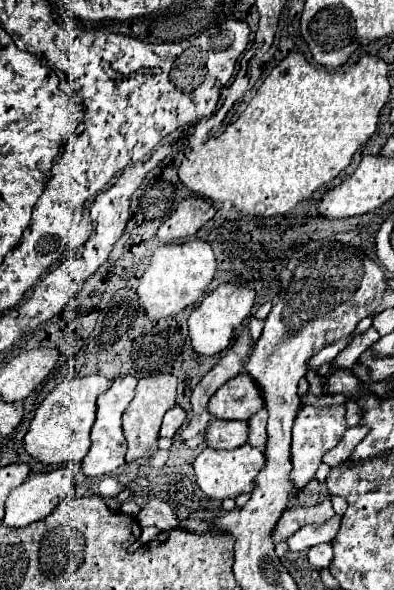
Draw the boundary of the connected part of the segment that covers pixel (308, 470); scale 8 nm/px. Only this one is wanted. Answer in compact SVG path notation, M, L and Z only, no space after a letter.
M345 404L330 405L324 407L306 406L294 422L292 428L292 472L290 482L296 486L296 490L302 490L316 474L318 466L322 464L322 456L326 450L336 446L336 440L340 440L340 434L344 434L346 414Z

